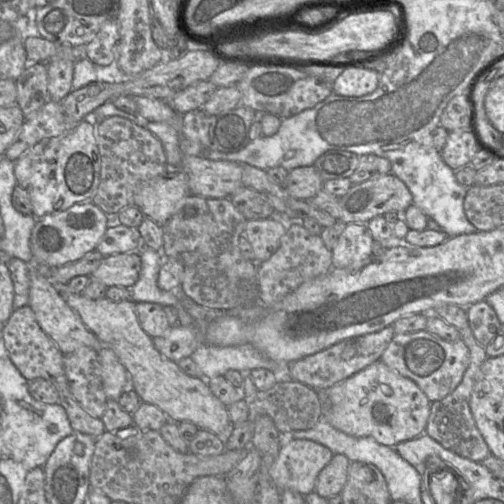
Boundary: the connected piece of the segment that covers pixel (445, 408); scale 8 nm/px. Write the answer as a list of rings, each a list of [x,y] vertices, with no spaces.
[[[470,326],[459,329],[461,340],[466,344],[470,353],[470,361],[462,381],[456,389],[442,400],[432,402],[425,434],[436,440],[447,450],[475,462],[482,462],[491,453],[487,443],[478,430],[470,409],[470,397],[475,385],[476,375],[482,363],[488,357],[485,347],[475,339]]]

